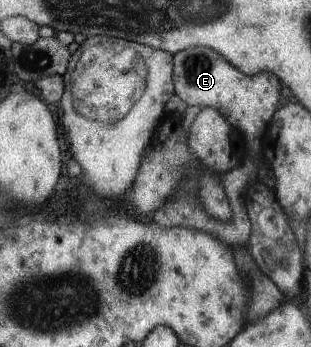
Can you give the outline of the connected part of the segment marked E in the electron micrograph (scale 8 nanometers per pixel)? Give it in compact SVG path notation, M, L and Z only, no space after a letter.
M187 47L172 55L172 83L175 85L176 95L186 105L213 107L233 128L240 132L247 144L253 144L255 138L257 138L257 142L261 142L259 136L265 134L268 124L271 122L271 116L274 115L273 108L279 102L279 79L274 74L247 76L221 56L211 60L211 48Z

